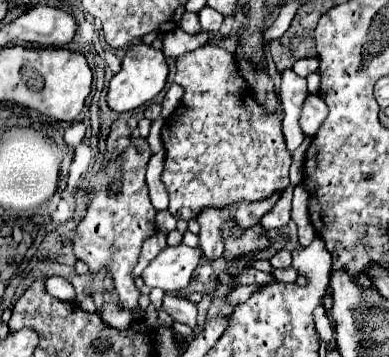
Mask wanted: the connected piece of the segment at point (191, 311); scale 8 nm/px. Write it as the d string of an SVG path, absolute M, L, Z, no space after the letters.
M165 294L163 298L163 310L175 320L175 322L181 322L181 324L187 324L191 328L195 328L195 316L197 316L197 306L179 298L179 296L173 296L173 294Z

